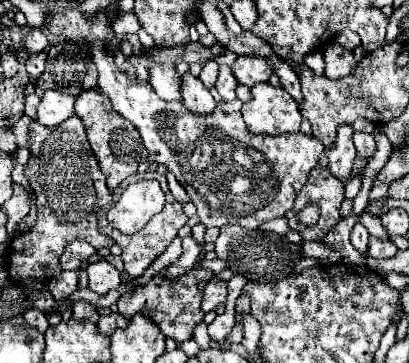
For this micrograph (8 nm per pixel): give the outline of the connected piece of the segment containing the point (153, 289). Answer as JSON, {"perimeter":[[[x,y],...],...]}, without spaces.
{"perimeter":[[[164,268],[150,282],[134,284],[132,290],[122,292],[116,306],[118,306],[118,312],[122,312],[126,318],[132,318],[136,312],[150,316],[160,326],[164,336],[184,342],[184,340],[190,340],[194,336],[194,328],[200,322],[204,322],[204,312],[200,308],[204,294],[200,290],[200,282],[208,284],[212,278],[214,278],[214,272],[206,268],[190,268],[178,278],[168,278],[166,268]]]}

